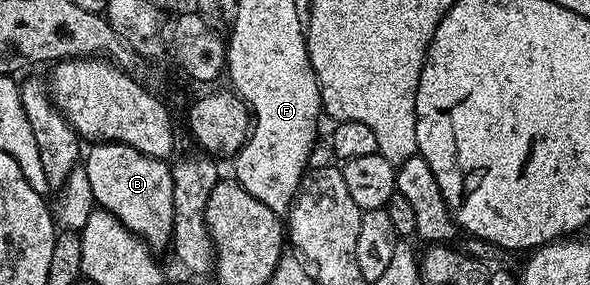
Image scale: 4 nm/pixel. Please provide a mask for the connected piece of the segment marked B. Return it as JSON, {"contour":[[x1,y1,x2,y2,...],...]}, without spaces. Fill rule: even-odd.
{"contour":[[99,142,91,145,84,154,84,169,88,184,92,184,92,196,101,209,108,211,124,228,141,238,151,250,161,252,170,246,172,236,172,172,161,158,153,158,131,146,119,142]]}

